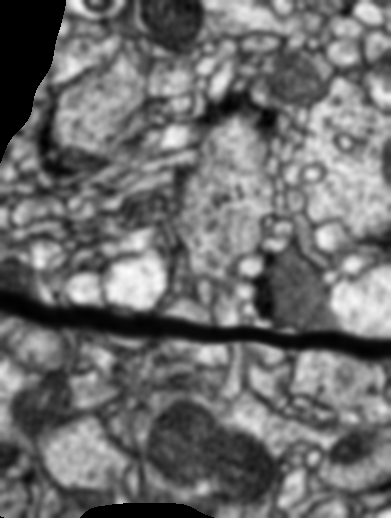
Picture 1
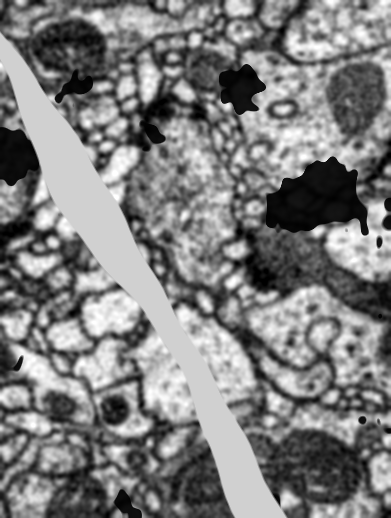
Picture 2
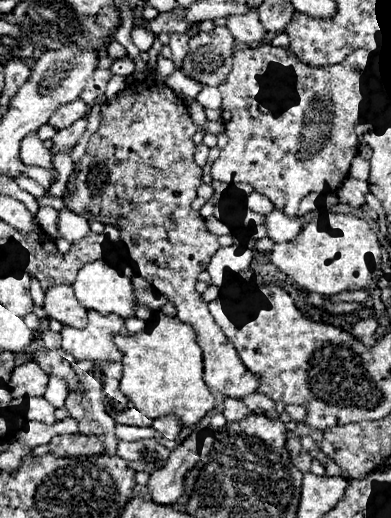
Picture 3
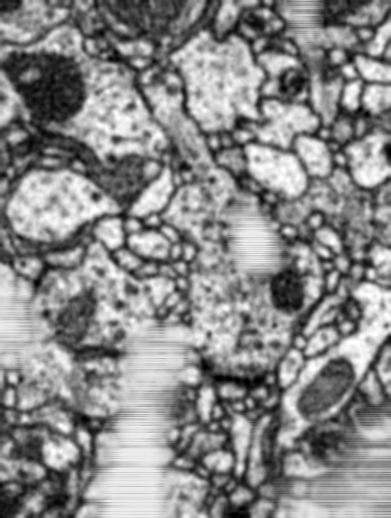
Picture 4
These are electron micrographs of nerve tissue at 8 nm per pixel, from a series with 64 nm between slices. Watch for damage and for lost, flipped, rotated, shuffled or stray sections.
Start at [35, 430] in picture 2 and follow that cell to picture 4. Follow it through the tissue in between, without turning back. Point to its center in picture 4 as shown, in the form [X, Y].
[374, 70]

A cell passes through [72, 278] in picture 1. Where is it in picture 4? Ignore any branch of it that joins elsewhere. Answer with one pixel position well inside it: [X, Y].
[315, 154]

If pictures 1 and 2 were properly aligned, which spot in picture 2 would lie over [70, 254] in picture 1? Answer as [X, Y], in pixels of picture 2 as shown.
[35, 312]

